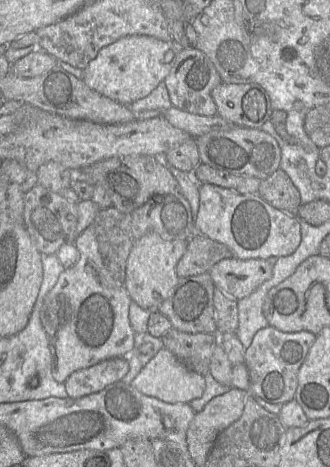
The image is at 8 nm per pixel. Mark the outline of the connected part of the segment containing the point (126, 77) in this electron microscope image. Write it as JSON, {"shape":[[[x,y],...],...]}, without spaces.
{"shape":[[[125,36],[98,52],[83,70],[83,81],[101,95],[127,105],[145,98],[165,80],[180,51],[179,45],[151,36]]]}

